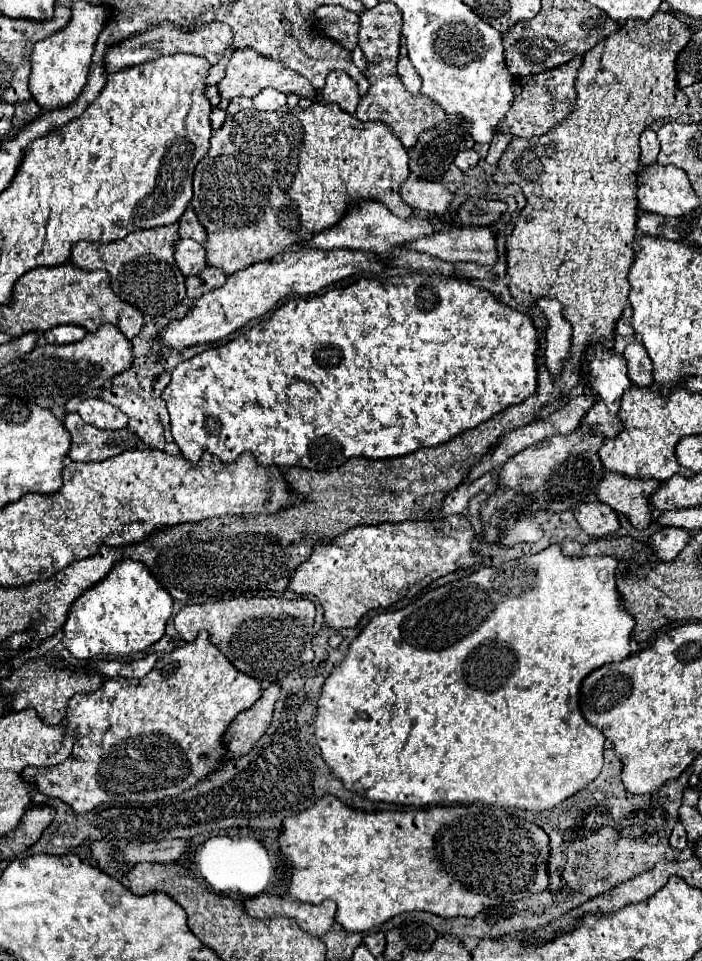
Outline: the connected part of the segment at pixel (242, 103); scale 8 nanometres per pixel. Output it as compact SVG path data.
M234 98L234 100L228 104L226 114L228 114L228 116L234 116L236 112L240 112L240 110L244 110L244 108L252 108L252 100L250 100L250 98Z

